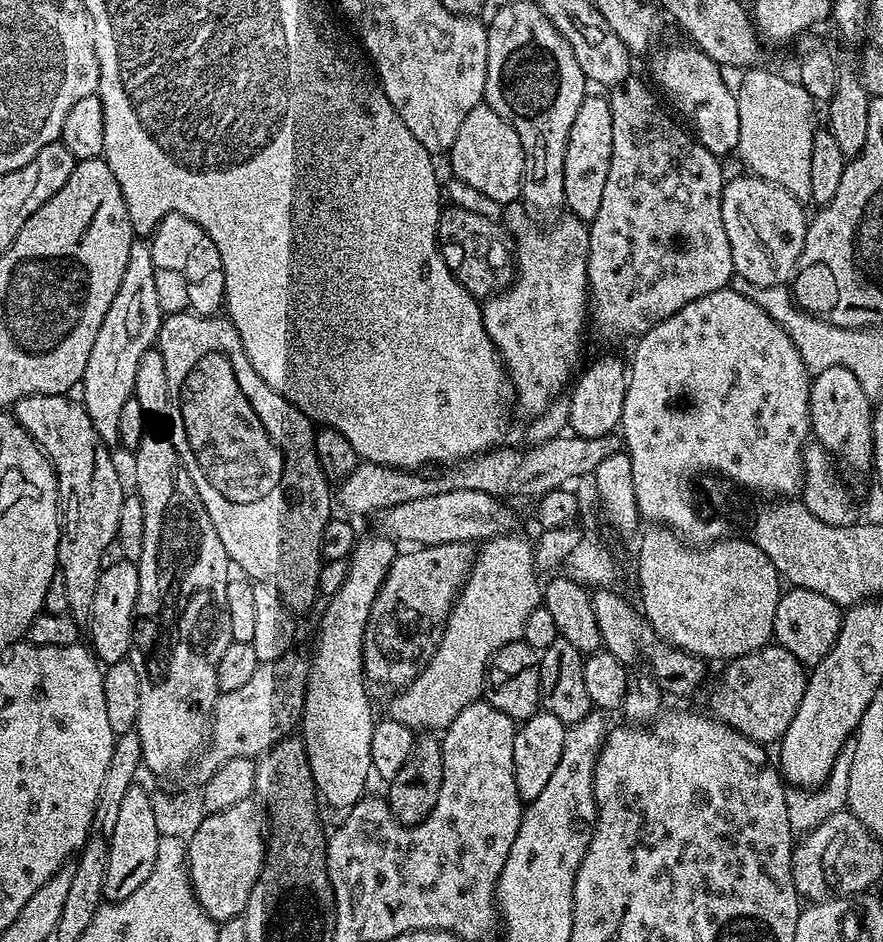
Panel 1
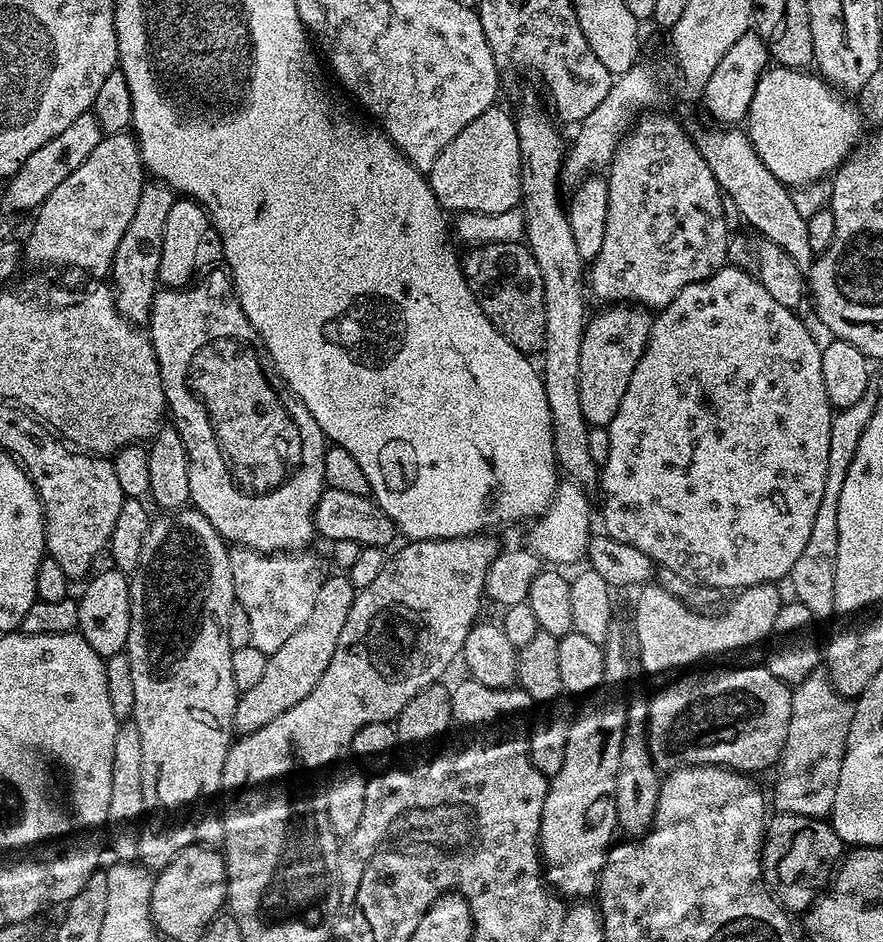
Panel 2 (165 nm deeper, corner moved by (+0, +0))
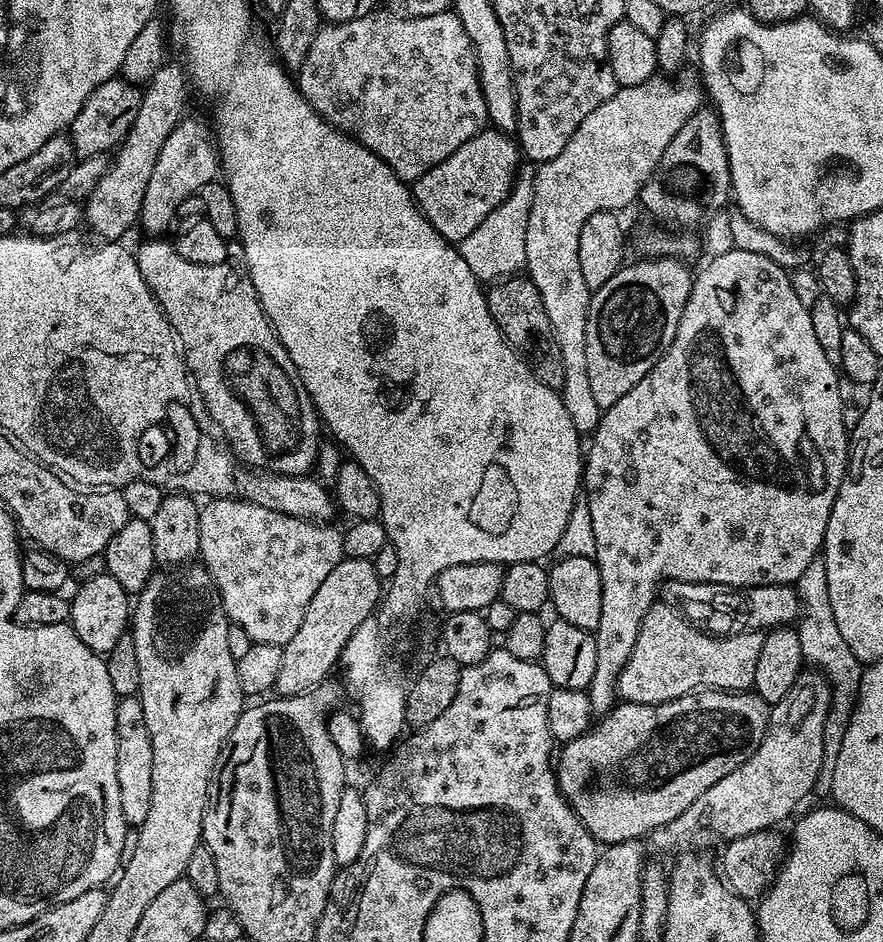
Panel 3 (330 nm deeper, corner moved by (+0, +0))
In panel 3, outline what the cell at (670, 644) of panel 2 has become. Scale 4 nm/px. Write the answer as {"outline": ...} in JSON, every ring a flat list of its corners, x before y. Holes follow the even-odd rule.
{"outline":[[663,602,653,603,644,615,638,638,626,666,620,672,618,696,629,704,661,704,679,696,687,696,697,690,727,690,738,692,752,688,754,670,758,666,758,654,762,654,765,633,740,632,737,636,713,636,685,620,676,609]]}

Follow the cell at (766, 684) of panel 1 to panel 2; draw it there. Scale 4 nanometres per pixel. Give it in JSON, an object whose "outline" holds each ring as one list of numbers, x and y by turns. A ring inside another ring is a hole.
{"outline":[[767,666,760,668,720,668,717,672,700,672,697,676,684,674,664,688,648,705,648,749,652,762,661,773,695,764,717,764,734,772,757,774,779,761,790,730,792,688,783,684]]}

